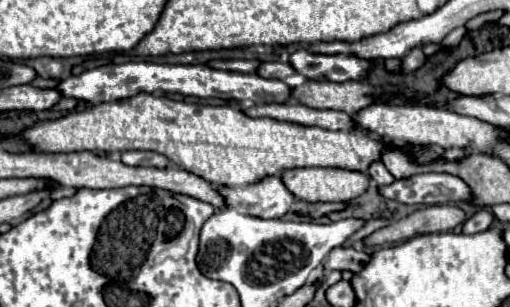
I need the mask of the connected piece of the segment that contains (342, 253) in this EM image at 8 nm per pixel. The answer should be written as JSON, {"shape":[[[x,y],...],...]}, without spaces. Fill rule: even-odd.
{"shape":[[[337,246],[325,258],[323,268],[325,268],[325,272],[331,272],[331,270],[351,270],[351,272],[359,272],[369,260],[371,260],[371,254],[367,254],[363,250]]]}

